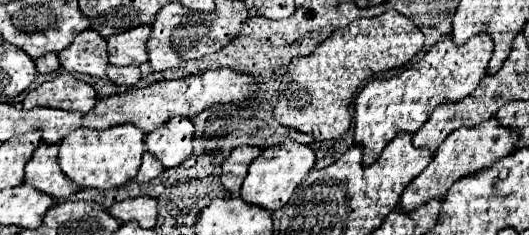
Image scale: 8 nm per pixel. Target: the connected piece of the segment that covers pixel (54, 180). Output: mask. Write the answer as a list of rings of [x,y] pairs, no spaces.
[[[41,144],[25,166],[25,184],[49,194],[55,200],[71,198],[79,188],[57,164],[57,144]]]

